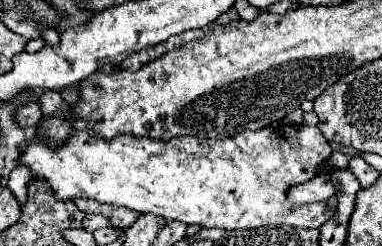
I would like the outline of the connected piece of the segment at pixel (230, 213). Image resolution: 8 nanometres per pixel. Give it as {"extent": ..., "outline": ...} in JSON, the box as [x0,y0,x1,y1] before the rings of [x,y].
{"extent":[18,126,334,230],"outline":[[[284,126],[280,136],[272,128],[256,132],[240,132],[232,138],[202,140],[196,136],[174,136],[172,140],[154,140],[150,136],[118,134],[112,140],[96,138],[90,130],[74,130],[66,144],[52,148],[46,140],[38,140],[38,134],[28,142],[26,150],[18,156],[18,164],[26,166],[32,176],[42,178],[52,190],[56,200],[90,198],[96,202],[108,202],[126,206],[138,212],[152,212],[166,220],[178,220],[186,224],[198,224],[204,228],[244,230],[260,226],[300,226],[320,228],[334,214],[326,202],[294,206],[286,200],[286,192],[294,184],[302,184],[314,178],[316,166],[328,160],[332,148],[316,126]]]}

